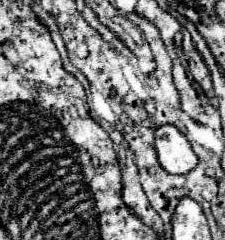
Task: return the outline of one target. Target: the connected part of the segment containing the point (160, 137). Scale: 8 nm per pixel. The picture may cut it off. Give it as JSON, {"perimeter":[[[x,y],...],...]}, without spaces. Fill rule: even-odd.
{"perimeter":[[[161,125],[155,131],[155,149],[159,165],[173,175],[185,175],[197,165],[187,137],[175,125]]]}

